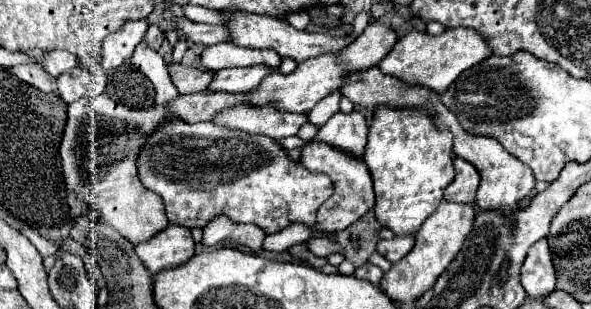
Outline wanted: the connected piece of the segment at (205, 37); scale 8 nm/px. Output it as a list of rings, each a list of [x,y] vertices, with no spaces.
[[[187,18],[177,22],[177,31],[188,41],[203,45],[217,45],[229,41],[229,29],[223,25],[195,23]]]

